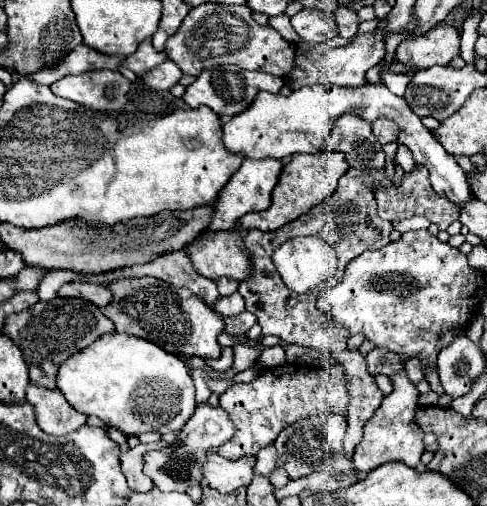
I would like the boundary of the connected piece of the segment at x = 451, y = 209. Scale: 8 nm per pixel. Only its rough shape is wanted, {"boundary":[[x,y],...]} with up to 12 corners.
{"boundary":[[425,166],[397,186],[377,186],[377,214],[389,222],[423,216],[447,230],[461,204],[431,188]]}

